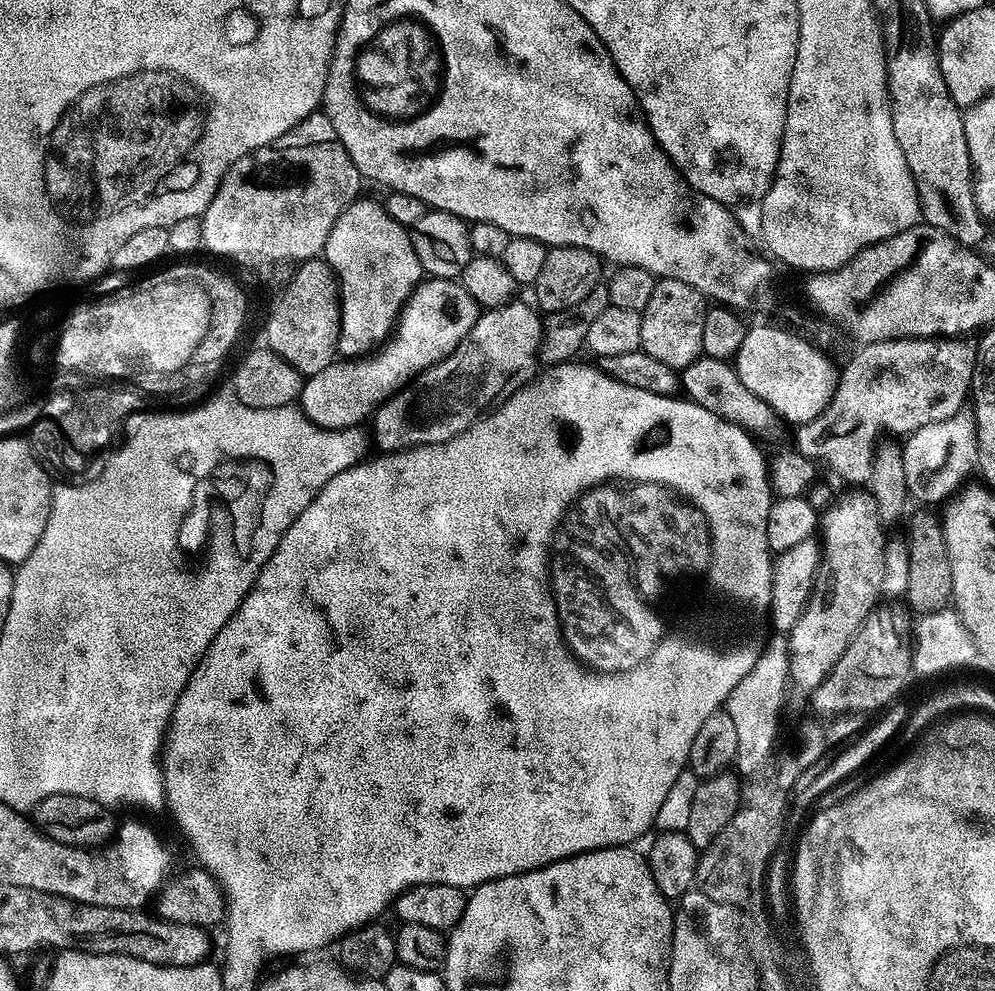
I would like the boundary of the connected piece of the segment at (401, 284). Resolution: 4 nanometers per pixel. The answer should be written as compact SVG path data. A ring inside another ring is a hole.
M357 198L340 215L338 222L334 222L330 238L326 238L326 246L322 253L323 259L328 261L341 284L341 327L338 352L344 358L363 357L389 339L401 308L425 275L424 267L418 262L418 254L414 254L409 229L394 222L394 218L390 218L390 214L379 199L377 201L364 199Z

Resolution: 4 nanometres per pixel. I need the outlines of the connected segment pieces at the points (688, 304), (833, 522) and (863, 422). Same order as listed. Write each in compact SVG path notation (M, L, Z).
M674 278L657 279L654 294L646 302L646 310L640 313L642 342L640 347L650 358L666 362L666 366L682 370L702 355L702 322L706 311L706 298L694 286L678 282Z
M848 491L852 492L838 497L825 512L823 509L818 524L822 551L816 581L812 583L803 614L786 636L788 679L792 688L801 688L804 694L811 694L828 677L862 622L881 603L880 596L884 592L885 525L871 492Z
M909 338L907 340L883 340L882 342L874 342L857 347L856 353L845 362L844 368L839 369L838 379L836 381L836 389L834 390L834 398L830 398L830 402L826 406L826 410L822 414L818 414L818 418L814 418L810 422L799 425L795 429L796 444L795 451L802 453L807 460L815 462L817 465L823 466L828 463L828 468L836 476L841 476L844 480L849 480L849 485L864 486L867 485L870 478L870 470L872 469L872 454L875 444L878 440L876 436L880 428L885 428L885 433L896 434L892 432L902 432L901 434L909 434L918 430L919 427L927 426L931 423L942 422L946 418L953 416L958 409L965 407L966 401L970 396L972 387L972 375L974 374L974 366L976 365L976 344L968 341L968 338Z

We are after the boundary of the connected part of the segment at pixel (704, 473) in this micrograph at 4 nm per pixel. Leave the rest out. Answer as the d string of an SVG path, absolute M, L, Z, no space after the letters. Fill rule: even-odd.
M569 362L569 363L567 363L567 364L553 364L553 365L551 365L551 367L549 367L549 368L548 368L548 369L547 369L547 370L544 370L544 371L541 371L541 372L540 372L540 373L539 373L539 375L537 375L537 376L536 376L536 377L535 377L535 379L533 379L533 380L532 380L532 381L531 381L531 382L529 382L529 383L527 383L527 384L525 384L525 385L524 385L524 387L522 387L522 388L520 388L520 389L519 389L519 390L518 390L518 391L516 391L516 393L515 393L515 394L513 394L513 395L512 395L512 396L511 396L511 397L510 397L510 399L509 399L509 400L507 400L507 401L506 401L506 403L504 403L504 404L501 404L501 405L500 405L500 407L499 407L499 408L497 408L497 409L495 409L495 410L493 410L493 411L491 411L491 412L489 412L489 413L487 413L487 414L485 414L485 415L483 415L483 416L481 416L481 417L480 417L480 419L479 419L479 420L477 420L477 421L476 421L476 423L475 423L475 424L472 424L472 425L471 425L471 426L470 426L470 427L468 427L468 428L467 428L467 429L466 429L466 431L465 431L465 432L463 432L463 433L462 433L462 434L458 434L458 435L457 435L457 436L455 436L455 437L454 437L454 438L450 438L450 439L449 439L449 440L447 440L447 441L446 441L446 442L438 442L438 443L437 443L437 444L427 444L427 445L426 445L426 446L418 446L418 447L417 447L417 448L406 448L406 449L404 449L404 451L402 451L402 452L389 452L389 453L387 453L387 454L376 454L376 457L374 457L374 456L375 456L375 455L373 455L373 456L372 456L372 457L371 457L371 458L365 458L365 459L363 459L363 460L361 460L361 461L360 461L360 463L358 463L358 464L355 464L355 466L354 466L354 467L352 467L352 468L347 468L347 469L346 469L346 470L342 470L342 474L334 474L334 478L332 478L332 479L331 479L331 480L330 480L330 482L328 482L328 483L327 483L327 484L326 484L326 486L322 486L322 490L321 490L321 491L320 491L320 492L318 492L318 493L317 493L317 494L316 494L316 497L314 497L314 498L313 498L313 500L312 500L312 502L311 502L311 504L310 504L310 506L308 506L308 507L307 507L307 508L306 508L306 510L304 510L304 511L303 511L303 512L302 512L302 514L298 514L298 518L297 518L297 519L296 519L296 520L295 520L295 521L294 521L294 523L292 523L292 525L291 525L291 526L290 526L290 530L286 530L286 534L282 534L282 542L278 542L278 546L277 546L277 547L276 547L276 549L275 549L275 550L274 550L274 554L270 554L270 558L269 558L269 559L268 559L268 560L267 560L267 562L265 562L265 563L264 563L264 564L263 564L263 566L262 566L262 567L261 567L261 568L260 568L260 573L259 573L259 574L258 574L258 578L257 578L257 579L256 579L256 581L255 581L255 582L254 582L254 586L253 586L253 587L252 587L252 588L251 588L251 590L249 590L249 591L248 591L248 593L247 593L247 594L246 594L246 598L245 598L245 599L244 599L244 601L243 601L243 602L242 602L242 603L240 603L240 605L239 605L239 606L238 606L238 610L237 610L237 611L236 611L236 613L234 613L234 615L233 615L233 616L232 616L232 617L231 617L231 618L230 618L230 622L226 622L226 626L222 626L222 630L218 630L218 638L214 638L214 642L210 642L210 646L209 646L209 647L208 647L208 649L207 649L207 650L206 650L206 654L205 654L205 655L204 655L204 656L203 656L203 658L202 658L202 659L200 659L200 661L199 661L199 662L198 662L198 666L197 666L197 667L196 667L196 669L195 669L195 670L194 670L194 674L190 674L190 678L189 678L189 679L188 679L188 681L187 681L187 682L186 682L186 686L185 686L185 687L184 687L184 688L183 688L183 689L182 689L182 691L180 691L180 697L179 697L179 698L178 698L178 702L177 702L177 703L176 703L176 705L175 705L175 706L174 706L174 710L173 710L173 711L172 711L172 719L171 719L171 720L169 720L169 722L168 722L168 731L167 731L167 732L165 732L165 734L164 734L164 739L163 739L163 741L162 741L162 773L163 773L163 776L164 776L164 802L165 802L165 805L166 805L166 812L169 812L169 814L170 814L170 815L172 815L172 820L173 820L173 822L174 822L174 823L176 823L176 824L177 824L177 826L178 826L178 827L180 827L180 832L181 832L181 834L182 834L182 835L184 835L184 836L185 836L185 838L186 838L186 839L188 839L188 844L189 844L189 846L190 846L190 847L192 847L192 852L193 852L193 854L194 854L194 855L196 855L196 856L197 856L197 858L198 858L198 859L200 859L200 860L197 860L197 861L198 861L198 864L199 864L199 867L201 867L201 868L205 868L205 869L206 869L206 870L207 870L207 871L208 871L208 872L209 872L209 873L210 873L210 875L212 875L212 876L213 876L213 878L215 878L215 879L216 879L216 881L217 881L217 883L219 883L219 884L220 884L220 889L221 889L221 891L223 891L223 892L224 892L224 902L225 902L225 904L226 904L226 905L227 905L227 913L226 913L226 925L227 925L227 924L228 924L228 937L226 937L226 938L225 938L225 940L224 940L224 964L225 964L225 965L224 965L224 964L223 964L223 967L224 967L224 968L225 968L225 969L227 969L227 968L226 968L226 967L228 967L228 968L260 968L260 967L262 967L262 966L263 966L263 964L264 964L264 963L266 963L266 962L267 962L267 960L272 960L272 959L274 959L274 958L275 958L275 956L292 956L292 955L294 955L294 954L295 954L295 952L316 952L316 951L318 951L318 950L319 950L319 948L324 948L324 947L326 947L326 946L327 946L327 944L332 944L332 943L333 943L333 944L332 944L332 945L335 945L335 944L336 944L336 943L337 943L337 942L339 942L339 941L341 941L341 940L343 940L343 939L344 939L344 937L345 937L345 936L347 936L347 935L348 935L348 933L349 933L349 932L355 932L355 931L356 931L356 929L358 929L358 928L363 928L363 927L364 927L364 925L366 925L366 924L370 924L370 923L373 923L373 922L376 922L376 921L379 921L379 920L380 920L380 919L381 919L381 917L380 917L380 915L382 915L382 914L383 914L383 912L384 912L384 911L386 911L386 910L387 910L387 908L388 908L388 911L389 911L389 909L391 909L391 908L392 908L392 907L393 907L393 904L394 904L394 898L396 898L396 897L398 897L398 896L399 896L399 895L400 895L400 893L402 893L402 892L406 892L406 891L408 891L408 889L409 889L409 888L417 888L417 887L418 887L418 885L420 885L420 884L441 884L441 885L442 885L442 886L454 886L454 887L455 887L455 888L462 888L462 889L465 889L465 890L471 890L471 889L474 889L474 888L477 888L477 886L478 886L478 885L480 885L480 884L484 884L484 883L485 883L485 882L486 882L486 881L488 881L488 880L497 880L497 879L498 879L498 878L506 878L506 877L507 877L507 876L513 876L513 875L514 875L514 874L522 874L522 873L523 873L523 872L533 872L533 871L534 871L534 870L538 870L538 869L539 869L539 868L545 868L545 867L546 867L546 866L550 866L550 865L551 865L551 864L553 864L553 863L554 863L554 862L558 862L558 861L559 861L559 860L565 860L565 859L566 859L566 858L570 858L570 857L571 857L571 856L577 856L577 855L578 855L578 854L582 854L582 853L583 853L583 852L593 852L593 851L594 851L594 850L598 850L598 849L599 849L599 848L623 848L623 847L625 847L625 846L632 846L632 845L635 845L635 844L636 844L636 843L637 843L637 842L636 842L636 841L635 841L635 840L636 840L636 839L638 839L638 838L639 838L639 836L640 836L640 835L642 835L642 834L643 834L643 832L644 832L644 831L646 831L646 830L647 830L647 828L648 828L648 827L649 827L649 828L650 828L650 829L651 829L651 828L652 828L652 827L653 827L653 825L655 825L655 822L656 822L656 815L657 815L657 814L658 814L658 809L660 809L660 808L661 808L661 807L662 807L662 801L663 801L663 799L665 799L665 798L666 798L666 794L668 794L668 793L669 793L669 792L670 792L670 786L674 786L674 778L678 778L678 774L682 774L682 773L683 773L683 772L684 772L684 771L686 771L686 769L687 769L687 768L688 768L688 755L689 755L689 754L690 754L690 746L691 746L691 745L692 745L692 743L693 743L693 742L694 742L694 734L698 734L698 729L699 729L699 727L701 727L701 726L702 726L702 722L704 722L704 721L705 721L705 720L706 720L706 718L708 718L708 717L709 717L709 716L710 716L710 714L711 714L711 713L712 713L712 712L719 712L719 711L721 711L721 709L723 709L723 708L724 708L724 707L725 707L725 704L726 704L726 701L727 701L727 698L728 698L728 695L729 695L729 694L730 694L730 690L734 690L734 686L738 686L738 682L740 682L740 681L741 681L741 680L742 680L742 678L744 678L744 677L745 677L745 676L746 676L746 674L748 674L748 673L749 673L749 672L750 672L750 666L752 666L752 665L753 665L753 664L754 664L754 662L756 662L756 661L757 661L757 660L758 660L758 654L759 654L759 653L760 653L760 652L761 652L761 651L762 651L762 650L763 650L763 649L764 649L764 646L765 646L765 643L766 643L766 631L765 631L765 632L764 632L764 624L765 624L765 628L766 628L766 625L767 625L767 624L768 624L768 623L769 623L769 620L770 620L770 607L771 607L771 568L772 568L772 562L773 562L773 559L774 559L774 556L773 556L773 553L771 553L771 552L769 552L769 550L768 550L768 543L767 543L767 542L766 542L766 514L770 514L770 506L771 506L771 505L772 505L772 501L773 501L773 499L774 499L774 497L773 497L773 494L772 494L772 491L771 491L771 489L770 489L770 486L769 486L769 484L768 484L768 482L767 482L767 465L766 465L766 464L765 464L765 462L766 462L766 456L765 456L765 460L764 460L764 456L763 456L763 454L762 454L762 453L760 453L760 448L759 448L759 446L758 446L758 445L756 445L756 444L759 444L759 443L757 443L757 441L756 441L756 440L755 440L755 439L753 439L753 437L751 437L751 436L749 436L749 435L748 435L748 433L747 433L747 432L744 432L744 431L742 431L742 430L741 430L741 429L740 429L740 428L738 428L738 427L736 427L736 426L734 426L734 425L733 425L733 424L728 424L728 423L726 423L726 422L725 422L725 420L720 420L720 419L719 419L719 418L717 418L717 416L715 416L715 415L714 415L714 414L710 414L710 410L706 410L706 409L705 409L705 408L703 408L703 407L702 407L702 406L698 406L698 405L697 405L697 404L694 404L694 403L692 403L692 401L691 401L691 400L689 400L689 399L687 399L687 398L675 398L675 397L673 397L673 396L659 396L659 395L658 395L658 394L650 394L650 393L649 393L649 392L647 392L647 391L646 391L646 390L638 390L638 389L637 389L637 388L635 388L635 387L634 387L634 386L622 386L622 382L618 382L618 381L617 381L617 380L615 380L615 379L614 379L614 378L610 378L610 377L609 377L609 376L608 376L608 375L607 375L607 374L605 374L605 373L604 373L604 372L601 372L601 371L600 371L600 369L599 369L599 367L596 367L596 366L593 366L593 365L592 365L592 368L591 368L591 366L590 366L590 365L588 365L588 364L576 364L576 363L580 363L580 362ZM552 588L576 588L576 656L577 656L577 657L576 657L576 656L575 656L575 654L574 654L574 653L572 653L572 652L571 652L571 650L570 650L570 649L568 649L568 644L567 644L567 642L566 642L566 641L564 641L564 628L563 628L563 626L562 626L562 625L560 625L560 612L559 612L559 610L558 610L558 609L556 609L556 600L555 600L555 598L554 598L554 597L552 597ZM603 656L604 656L604 661L602 661L602 662L601 662L601 664L596 664L596 665L594 665L594 666L593 666L593 668L591 668L591 666L590 666L590 665L588 665L588 660L600 660L600 659L602 659L602 658L603 658Z

